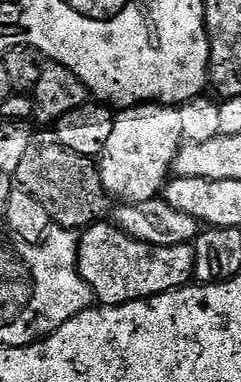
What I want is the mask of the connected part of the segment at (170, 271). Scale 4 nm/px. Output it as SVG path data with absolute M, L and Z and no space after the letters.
M97 222L83 229L78 240L80 277L90 285L93 297L101 305L115 306L132 300L147 300L149 296L161 296L163 292L183 288L193 279L196 250L192 244L154 246L128 236L115 223L104 223Z

